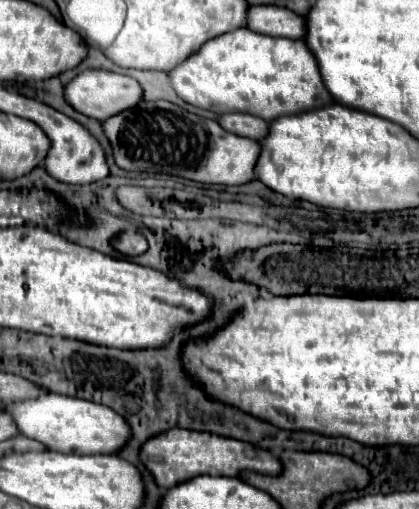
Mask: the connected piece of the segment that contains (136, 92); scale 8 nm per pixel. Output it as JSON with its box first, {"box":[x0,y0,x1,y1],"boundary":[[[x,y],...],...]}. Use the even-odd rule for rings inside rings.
{"box":[64,68,142,120],"boundary":[[[86,68],[78,76],[74,76],[68,84],[64,84],[64,100],[68,100],[68,104],[72,104],[76,112],[90,116],[94,120],[106,120],[108,116],[132,108],[140,102],[140,98],[142,98],[142,88],[134,78],[98,68]]]}

